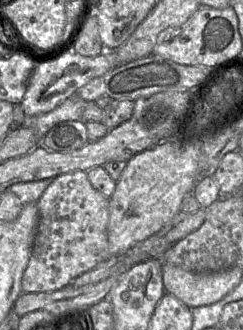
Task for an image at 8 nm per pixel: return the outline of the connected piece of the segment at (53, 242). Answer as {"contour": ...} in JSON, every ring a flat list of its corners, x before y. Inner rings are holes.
{"contour":[[76,170,53,178,36,203,39,212,39,222,29,263,22,276,21,288,23,293,50,292,62,289,63,287,69,285,79,275,94,269,99,263,110,258,111,256,115,256,109,254,109,243,107,235,109,221,109,198,105,197,91,185,86,171]]}

